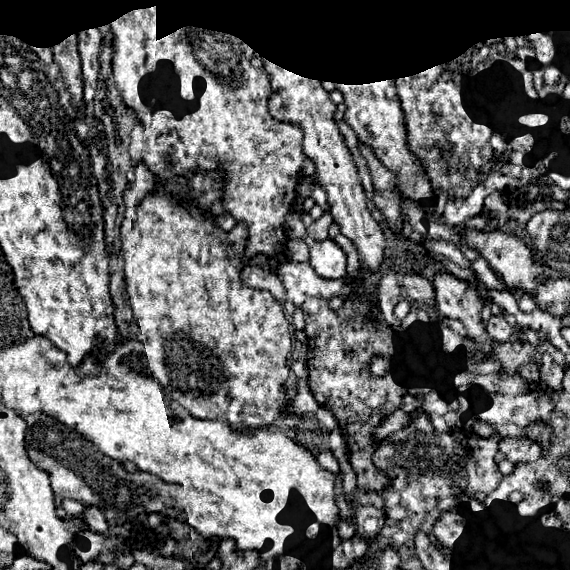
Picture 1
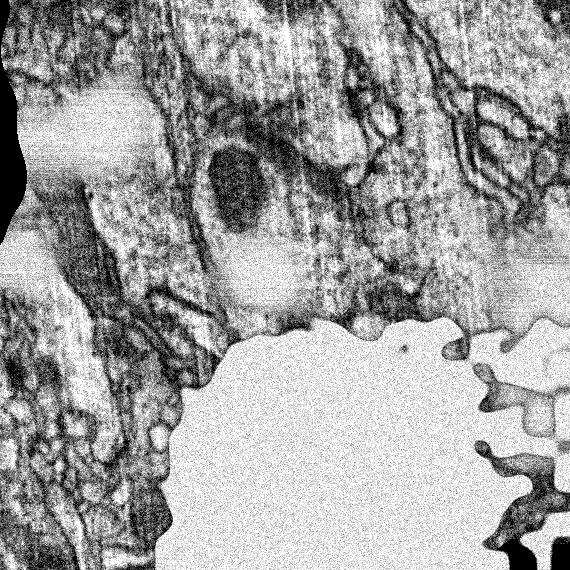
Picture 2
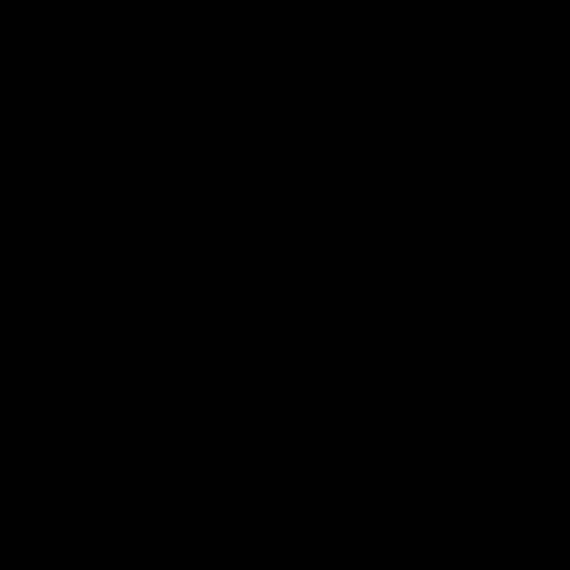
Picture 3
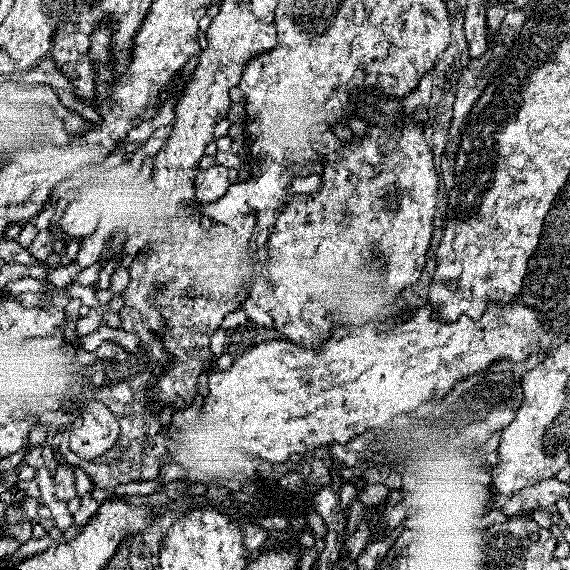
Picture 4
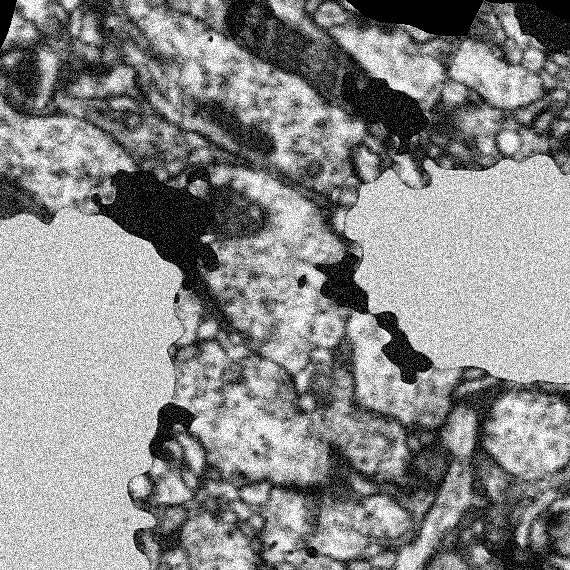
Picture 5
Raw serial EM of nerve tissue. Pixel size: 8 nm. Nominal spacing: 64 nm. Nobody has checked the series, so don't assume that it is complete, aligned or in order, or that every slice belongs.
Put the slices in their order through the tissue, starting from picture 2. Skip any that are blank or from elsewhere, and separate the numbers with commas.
2, 5, 4, 1

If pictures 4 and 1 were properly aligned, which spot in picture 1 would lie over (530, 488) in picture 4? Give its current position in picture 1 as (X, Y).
(15, 535)

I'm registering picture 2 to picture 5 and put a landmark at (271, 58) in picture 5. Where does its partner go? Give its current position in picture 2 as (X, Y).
(77, 194)

